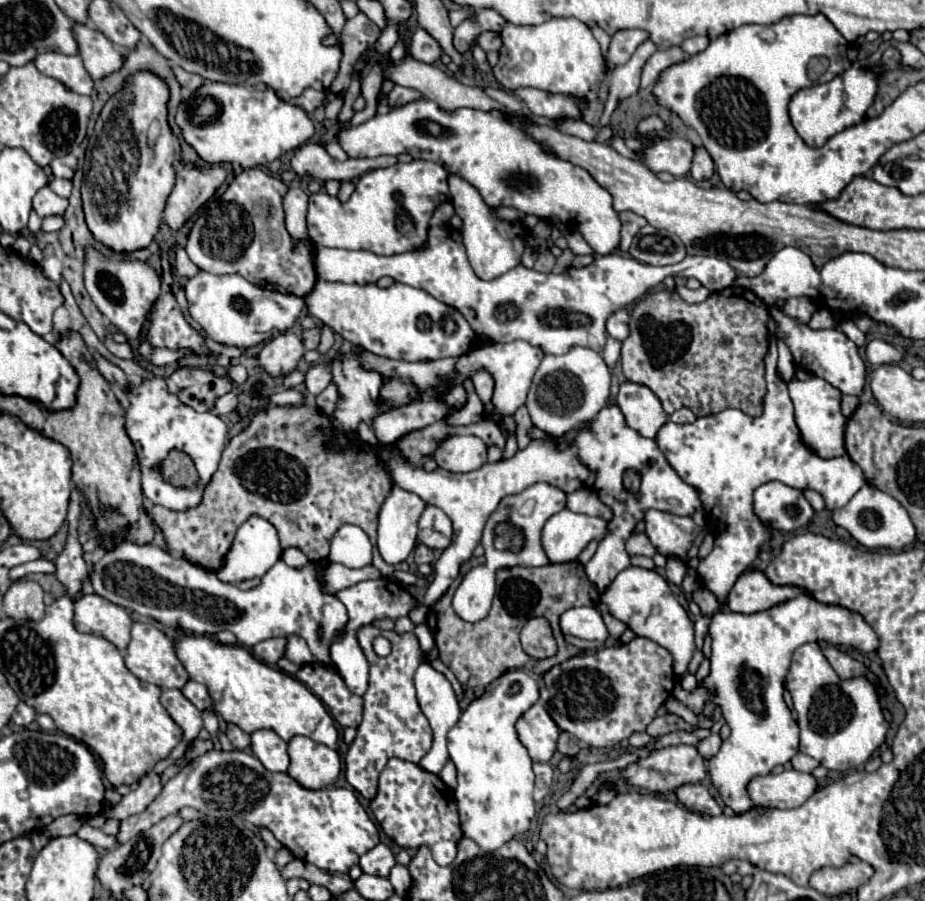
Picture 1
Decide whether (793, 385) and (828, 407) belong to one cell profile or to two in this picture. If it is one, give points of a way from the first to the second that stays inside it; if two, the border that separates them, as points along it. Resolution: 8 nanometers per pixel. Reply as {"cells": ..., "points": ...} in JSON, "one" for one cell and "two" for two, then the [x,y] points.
{"cells":"one","points":[[809,397]]}

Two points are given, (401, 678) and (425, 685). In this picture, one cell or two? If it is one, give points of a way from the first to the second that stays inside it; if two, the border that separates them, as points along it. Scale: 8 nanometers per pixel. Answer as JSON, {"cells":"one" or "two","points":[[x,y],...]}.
{"cells":"two","points":[[419,764],[425,753],[428,753],[432,747],[432,729],[429,727],[428,719],[422,714],[418,704],[413,681],[416,670],[421,662]]}

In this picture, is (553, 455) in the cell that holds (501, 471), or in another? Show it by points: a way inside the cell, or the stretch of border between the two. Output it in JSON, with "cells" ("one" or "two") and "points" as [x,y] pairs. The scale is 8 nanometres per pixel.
{"cells":"one","points":[[529,468]]}

